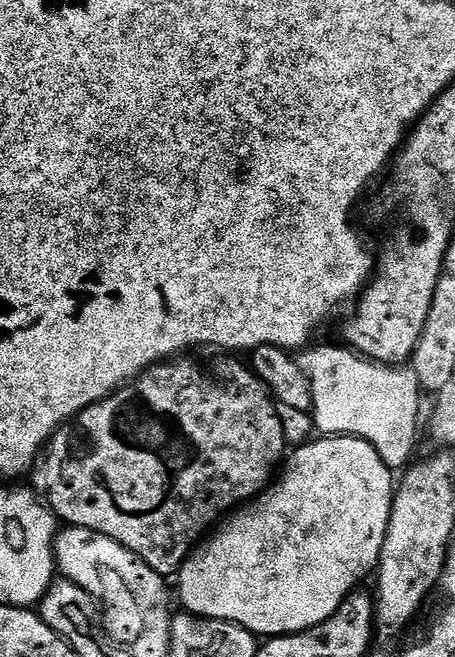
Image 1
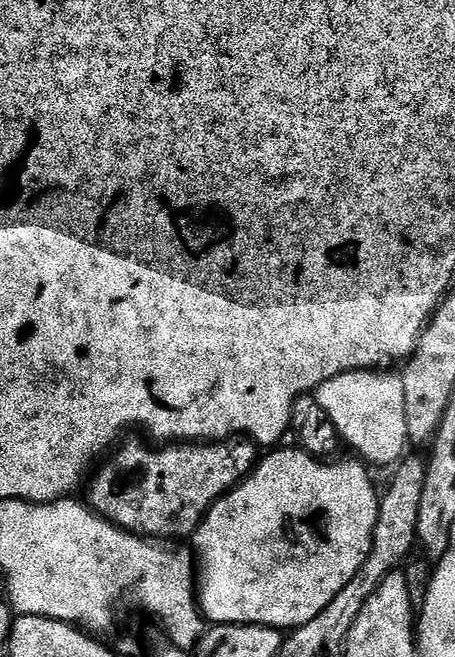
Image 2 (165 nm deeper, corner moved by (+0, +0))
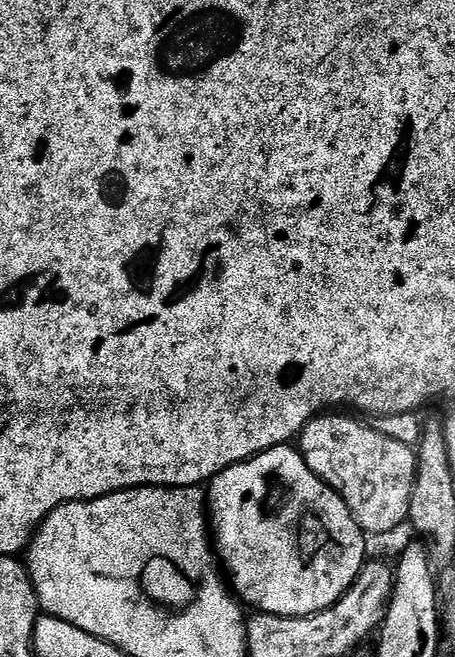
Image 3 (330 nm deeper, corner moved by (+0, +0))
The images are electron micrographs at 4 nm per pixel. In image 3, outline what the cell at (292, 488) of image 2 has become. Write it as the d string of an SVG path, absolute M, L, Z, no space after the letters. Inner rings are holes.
M280 444L276 448L260 452L257 456L250 457L249 460L243 460L240 464L222 470L207 485L206 508L210 513L211 527L214 529L214 548L218 553L219 563L230 581L231 591L249 609L252 607L252 610L257 613L269 612L275 616L316 616L322 610L334 606L347 594L352 583L360 576L360 571L364 568L366 557L369 555L367 554L368 544L364 541L367 540L366 534L350 514L350 506L346 506L344 499L330 485L319 480L310 470L310 466L306 466L299 451L288 444Z

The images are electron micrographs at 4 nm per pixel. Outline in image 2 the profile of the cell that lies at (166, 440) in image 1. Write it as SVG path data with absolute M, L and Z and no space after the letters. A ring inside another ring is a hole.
M247 438L219 442L172 442L167 446L143 444L140 440L128 440L122 444L111 453L112 460L105 459L95 469L92 485L91 480L87 485L86 503L96 515L117 524L124 531L160 542L176 542L179 536L191 537L212 504L248 477L258 463L257 445Z

